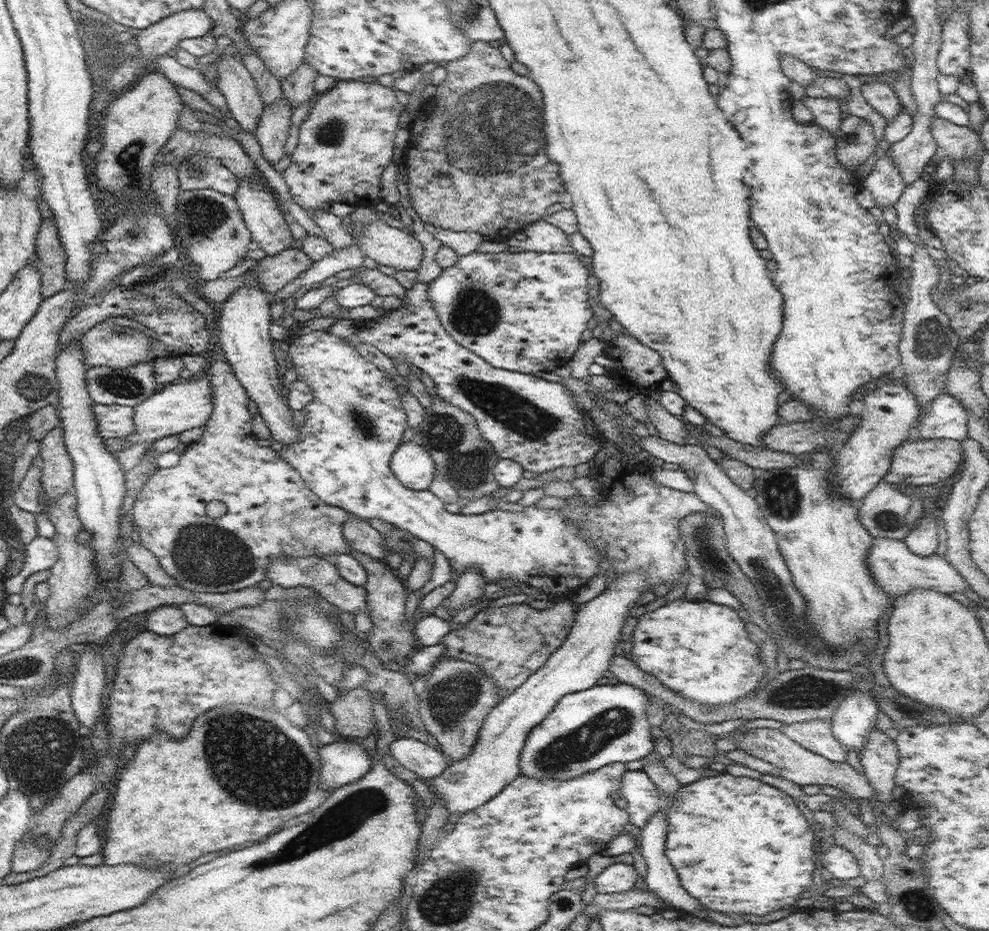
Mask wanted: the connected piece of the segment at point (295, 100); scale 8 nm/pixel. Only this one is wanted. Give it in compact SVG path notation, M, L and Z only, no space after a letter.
M303 62L290 76L287 76L287 79L281 81L282 97L286 97L291 102L292 110L316 94L314 90L316 76L318 73L314 68Z

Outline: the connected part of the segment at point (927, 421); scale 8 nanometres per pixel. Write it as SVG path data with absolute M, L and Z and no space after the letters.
M943 392L934 398L919 420L920 439L952 439L963 441L967 438L968 416L958 399Z

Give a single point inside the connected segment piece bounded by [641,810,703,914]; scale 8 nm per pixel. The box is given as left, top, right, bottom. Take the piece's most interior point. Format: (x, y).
(661, 879)

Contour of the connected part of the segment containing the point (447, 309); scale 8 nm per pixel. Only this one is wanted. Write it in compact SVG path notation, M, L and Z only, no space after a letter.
M476 250L466 256L459 257L454 266L444 268L440 276L430 281L427 287L429 299L432 301L441 325L458 344L475 352L476 356L486 360L493 368L535 375L540 374L540 372L552 372L559 367L567 366L580 346L582 332L587 329L588 321L593 317L593 310L589 303L590 274L590 268L582 264L576 252L523 251L511 253L507 250L500 253L480 253Z

